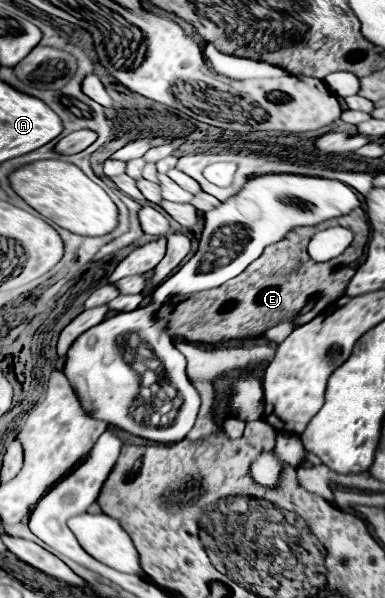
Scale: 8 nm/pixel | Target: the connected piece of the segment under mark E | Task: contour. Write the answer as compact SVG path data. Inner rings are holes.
M356 208L356 214L346 214L340 218L332 218L312 228L296 228L282 242L272 244L264 250L264 254L254 260L240 276L222 284L220 288L196 294L194 310L188 306L178 306L176 312L168 320L170 336L182 336L190 342L204 344L222 344L228 340L254 340L262 336L268 328L290 320L294 326L302 326L310 322L314 316L322 314L332 302L344 296L344 290L350 278L356 274L354 262L364 254L368 242L368 222L362 208ZM330 226L346 226L354 232L352 244L342 252L342 256L330 262L314 262L306 252L306 244L310 236L318 230Z

